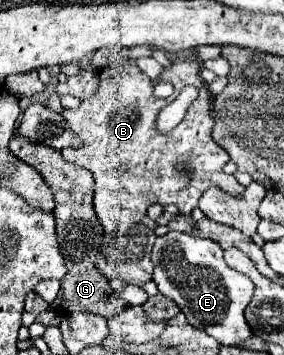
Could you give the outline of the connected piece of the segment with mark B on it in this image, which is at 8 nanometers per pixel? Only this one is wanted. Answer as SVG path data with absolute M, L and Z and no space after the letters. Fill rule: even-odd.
M131 61L119 71L103 69L99 73L99 89L93 97L81 101L77 109L63 109L61 115L69 129L81 141L79 147L65 147L61 155L75 165L89 169L95 177L95 213L101 227L111 231L125 231L139 223L147 207L153 203L175 203L181 215L191 215L199 197L209 187L219 187L229 195L241 195L243 185L233 175L223 171L229 155L211 139L215 119L211 117L211 93L199 75L195 61L173 63L167 69L167 81L175 85L175 93L167 99L157 99L149 77ZM185 85L193 85L199 97L187 109L183 121L169 133L157 129L157 115L163 107L173 103ZM177 159L187 159L193 167L193 177L181 175L173 165Z

